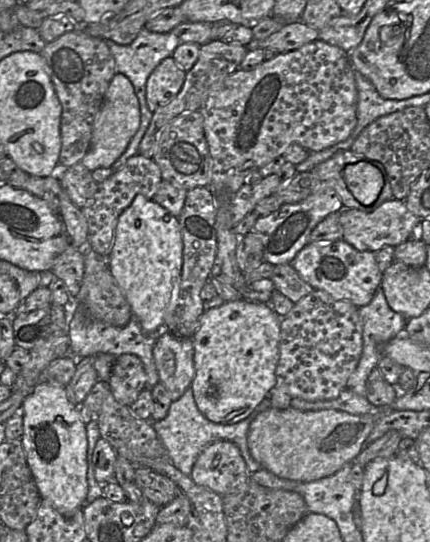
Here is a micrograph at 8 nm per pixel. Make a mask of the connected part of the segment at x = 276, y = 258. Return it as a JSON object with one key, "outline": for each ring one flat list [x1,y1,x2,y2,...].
{"outline":[[320,182,305,200,293,204,284,203,275,212,260,216,250,232,262,243,264,261,273,265,291,263,298,252,309,243,309,236,314,227,329,214,343,208,335,189,327,182]]}

